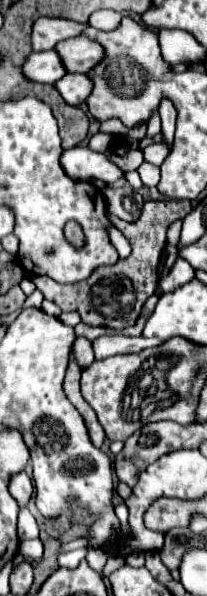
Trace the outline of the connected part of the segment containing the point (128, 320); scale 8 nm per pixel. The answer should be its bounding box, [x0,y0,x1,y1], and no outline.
[31,199,191,329]

